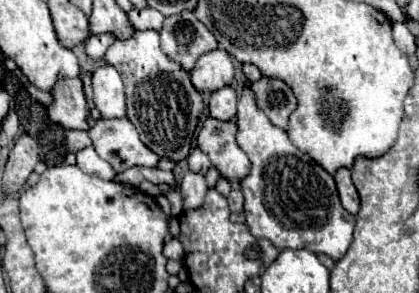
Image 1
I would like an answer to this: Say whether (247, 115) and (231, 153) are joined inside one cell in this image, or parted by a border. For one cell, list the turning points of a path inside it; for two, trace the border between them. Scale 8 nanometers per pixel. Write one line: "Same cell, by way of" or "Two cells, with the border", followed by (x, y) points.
Two cells, with the border (236, 123), (236, 143), (246, 153), (251, 163), (250, 172), (239, 182)

